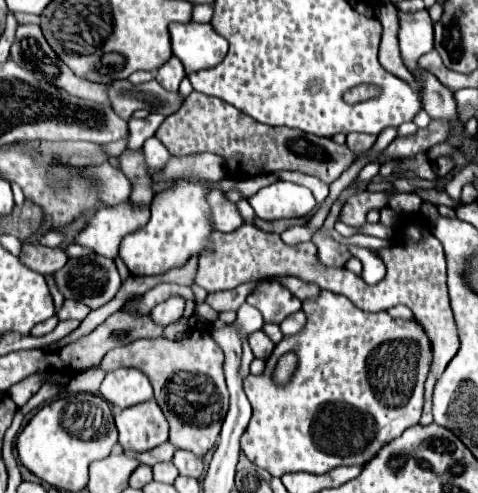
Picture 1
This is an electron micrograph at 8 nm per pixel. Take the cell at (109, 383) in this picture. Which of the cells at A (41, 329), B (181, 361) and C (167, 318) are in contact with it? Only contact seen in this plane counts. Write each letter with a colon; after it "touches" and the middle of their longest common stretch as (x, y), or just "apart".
A: apart
B: touches (139, 370)
C: apart

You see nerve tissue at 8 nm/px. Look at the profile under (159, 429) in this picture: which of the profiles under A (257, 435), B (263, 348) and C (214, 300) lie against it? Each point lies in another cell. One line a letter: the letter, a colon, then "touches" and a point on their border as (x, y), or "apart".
A: apart
B: apart
C: apart

